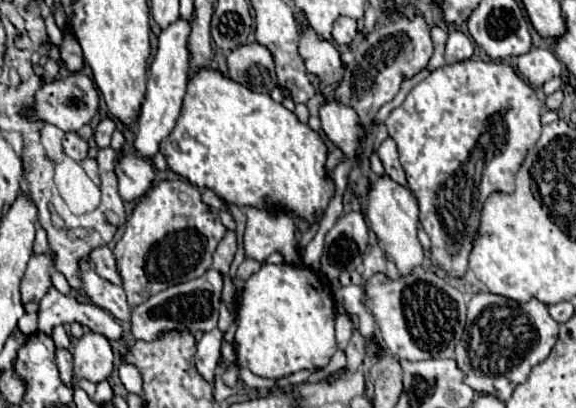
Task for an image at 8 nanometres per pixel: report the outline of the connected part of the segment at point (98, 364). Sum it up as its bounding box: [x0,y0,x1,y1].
[72,331,114,383]

